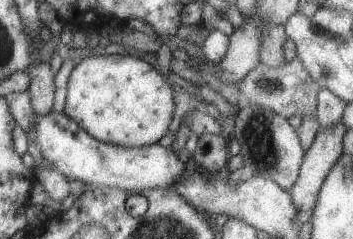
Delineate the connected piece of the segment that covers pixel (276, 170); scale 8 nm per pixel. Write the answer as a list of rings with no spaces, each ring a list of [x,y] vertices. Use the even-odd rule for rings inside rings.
[[[261,106],[241,108],[236,113],[233,137],[240,143],[246,167],[257,169],[257,175],[275,181],[283,189],[291,189],[304,160],[304,149],[297,129],[286,117]]]

